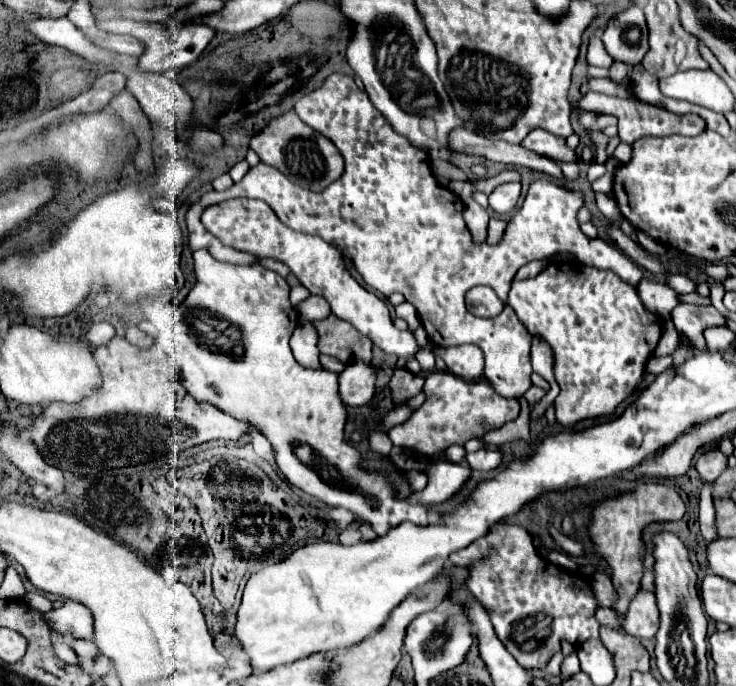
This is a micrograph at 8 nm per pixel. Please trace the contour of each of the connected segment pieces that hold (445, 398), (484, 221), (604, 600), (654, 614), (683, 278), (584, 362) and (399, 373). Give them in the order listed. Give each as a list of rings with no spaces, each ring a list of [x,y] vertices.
[[[450,372],[430,374],[424,384],[424,396],[424,404],[406,422],[394,426],[388,436],[394,446],[414,450],[426,458],[438,456],[452,444],[464,446],[472,438],[482,438],[486,432],[516,420],[520,414],[520,402],[516,398],[496,394],[486,380],[464,380]]]
[[[470,202],[468,206],[464,206],[464,220],[476,244],[482,244],[486,240],[486,230],[488,230],[488,220],[490,220],[488,212],[480,204]]]
[[[595,571],[591,577],[596,577],[597,582],[593,586],[593,593],[599,604],[611,608],[618,595],[609,576],[606,573]]]
[[[640,590],[638,596],[630,602],[626,612],[624,628],[628,634],[640,640],[652,640],[658,632],[658,606],[656,598],[650,592]]]
[[[684,272],[670,274],[670,276],[666,276],[664,282],[666,282],[670,288],[674,288],[678,294],[688,294],[688,292],[694,292],[694,290],[696,290],[694,280],[690,280]]]
[[[552,262],[534,278],[514,280],[508,302],[514,308],[516,316],[524,322],[528,332],[532,336],[544,338],[554,350],[554,374],[560,386],[554,408],[556,420],[562,426],[574,426],[576,422],[586,418],[612,414],[616,406],[634,392],[644,374],[646,360],[652,356],[662,334],[658,316],[650,312],[648,318],[648,310],[640,302],[636,288],[632,288],[628,282],[620,280],[612,272],[584,266],[580,262]]]
[[[394,370],[390,384],[396,384],[398,390],[406,390],[406,394],[396,394],[396,400],[406,400],[410,396],[414,396],[416,392],[422,390],[424,378],[422,376],[414,376],[408,370]]]

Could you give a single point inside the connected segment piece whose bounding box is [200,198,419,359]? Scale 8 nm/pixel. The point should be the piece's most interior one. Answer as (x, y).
(249, 225)

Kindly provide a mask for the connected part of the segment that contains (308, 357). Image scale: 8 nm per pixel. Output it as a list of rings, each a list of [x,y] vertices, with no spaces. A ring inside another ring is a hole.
[[[300,322],[298,328],[294,330],[292,334],[292,340],[290,340],[290,346],[292,346],[292,352],[294,352],[294,358],[298,364],[304,364],[304,368],[318,368],[320,362],[318,362],[318,348],[316,348],[316,342],[318,342],[318,336],[316,336],[316,330],[310,322]]]

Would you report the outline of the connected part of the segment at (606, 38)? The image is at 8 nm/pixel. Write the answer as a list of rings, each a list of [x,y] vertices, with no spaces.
[[[630,6],[610,18],[602,34],[602,42],[616,62],[626,62],[632,66],[640,64],[648,52],[648,28],[642,8]]]

